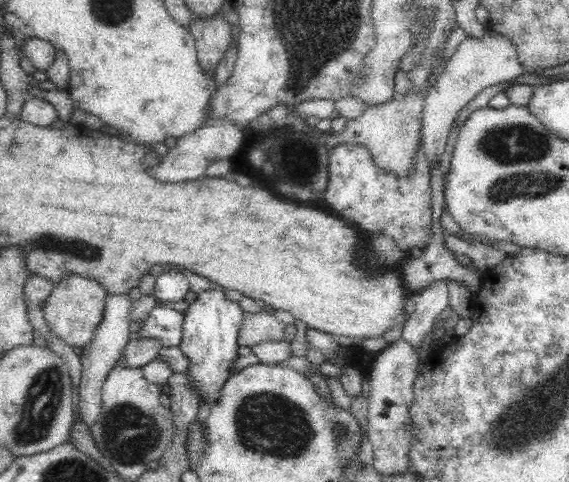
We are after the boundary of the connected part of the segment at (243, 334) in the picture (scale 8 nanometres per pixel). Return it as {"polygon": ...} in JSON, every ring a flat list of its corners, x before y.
{"polygon":[[266,311,245,313,238,330,236,345,253,347,261,342,284,341,285,328,286,324,281,323]]}

